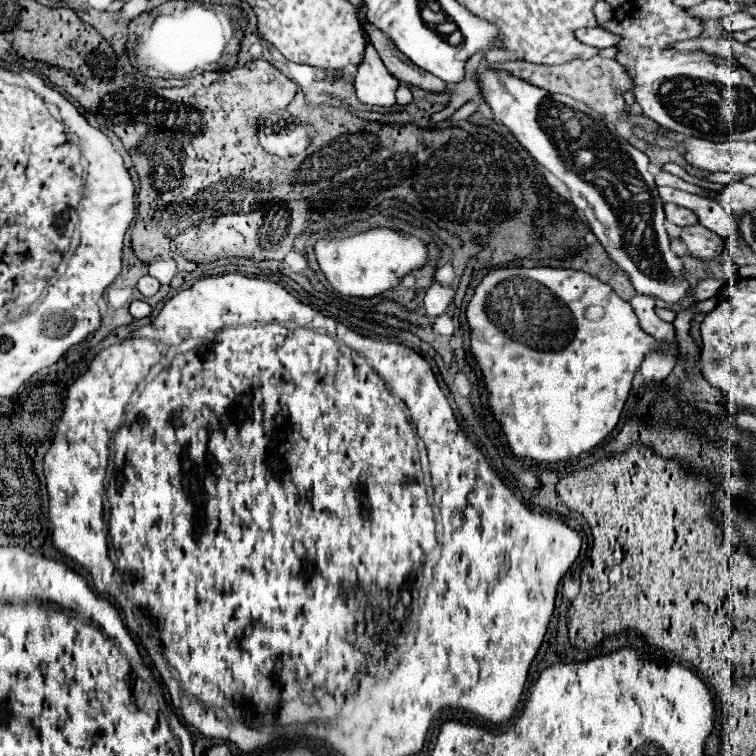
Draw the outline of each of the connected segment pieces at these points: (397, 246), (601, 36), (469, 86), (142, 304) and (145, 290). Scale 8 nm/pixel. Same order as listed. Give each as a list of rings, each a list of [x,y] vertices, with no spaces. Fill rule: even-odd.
[[[372,227],[344,239],[320,239],[314,245],[314,255],[328,283],[338,293],[360,299],[372,299],[396,289],[408,273],[422,269],[428,261],[428,249],[418,237],[390,227]]]
[[[592,27],[592,29],[576,29],[574,31],[576,39],[580,39],[580,43],[596,47],[596,49],[604,49],[604,47],[614,47],[620,37],[612,35],[610,31],[604,31],[602,27]]]
[[[472,55],[472,59],[466,63],[466,73],[464,73],[464,81],[456,83],[456,85],[448,85],[452,91],[452,101],[448,103],[445,109],[434,113],[431,119],[434,122],[445,120],[455,111],[460,109],[466,101],[474,99],[480,95],[478,91],[478,81],[476,81],[476,69],[480,69],[482,65],[482,55]]]
[[[132,301],[132,303],[130,303],[130,313],[132,313],[132,317],[136,317],[136,319],[150,317],[152,307],[150,307],[146,301]]]
[[[144,275],[144,277],[138,281],[138,291],[140,291],[144,297],[152,297],[158,289],[160,289],[158,279],[154,279],[154,277],[150,277],[150,275]]]

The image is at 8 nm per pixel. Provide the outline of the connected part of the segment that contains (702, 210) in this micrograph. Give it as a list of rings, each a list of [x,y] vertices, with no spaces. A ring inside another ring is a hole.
[[[660,187],[658,191],[660,191],[660,197],[664,201],[670,201],[670,203],[676,203],[680,207],[694,211],[696,217],[698,217],[698,223],[704,225],[706,229],[718,233],[724,239],[734,237],[734,233],[736,233],[732,229],[734,221],[720,203],[706,199],[706,197],[700,197],[700,195],[684,193],[684,191],[678,191],[678,189],[672,189],[672,187]]]

